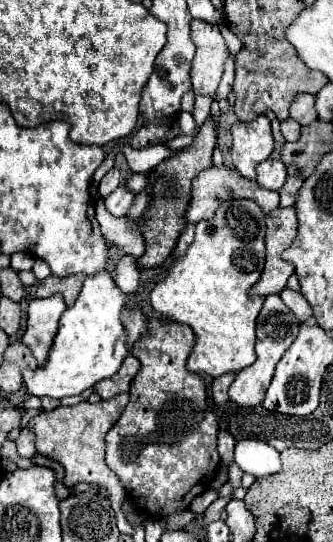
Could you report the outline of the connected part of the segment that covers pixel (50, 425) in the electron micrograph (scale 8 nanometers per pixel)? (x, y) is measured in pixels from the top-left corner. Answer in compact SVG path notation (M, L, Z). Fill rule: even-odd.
M120 393L108 401L98 401L98 403L82 401L72 407L58 407L52 411L42 411L28 425L36 435L36 451L44 457L58 461L64 467L66 471L64 485L68 489L72 489L78 483L100 485L110 493L112 507L116 509L126 499L126 491L120 479L104 463L104 437L122 415L126 403L128 403L128 393Z

